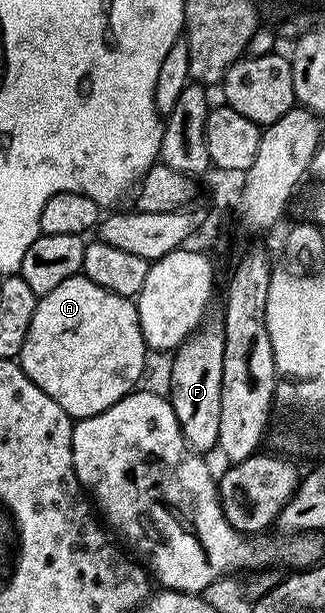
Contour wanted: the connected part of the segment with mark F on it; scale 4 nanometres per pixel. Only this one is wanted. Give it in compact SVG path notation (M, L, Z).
M205 319L204 323L175 349L172 373L168 376L166 395L180 423L182 434L196 452L208 454L218 445L218 422L221 417L222 360L224 348L223 319Z

